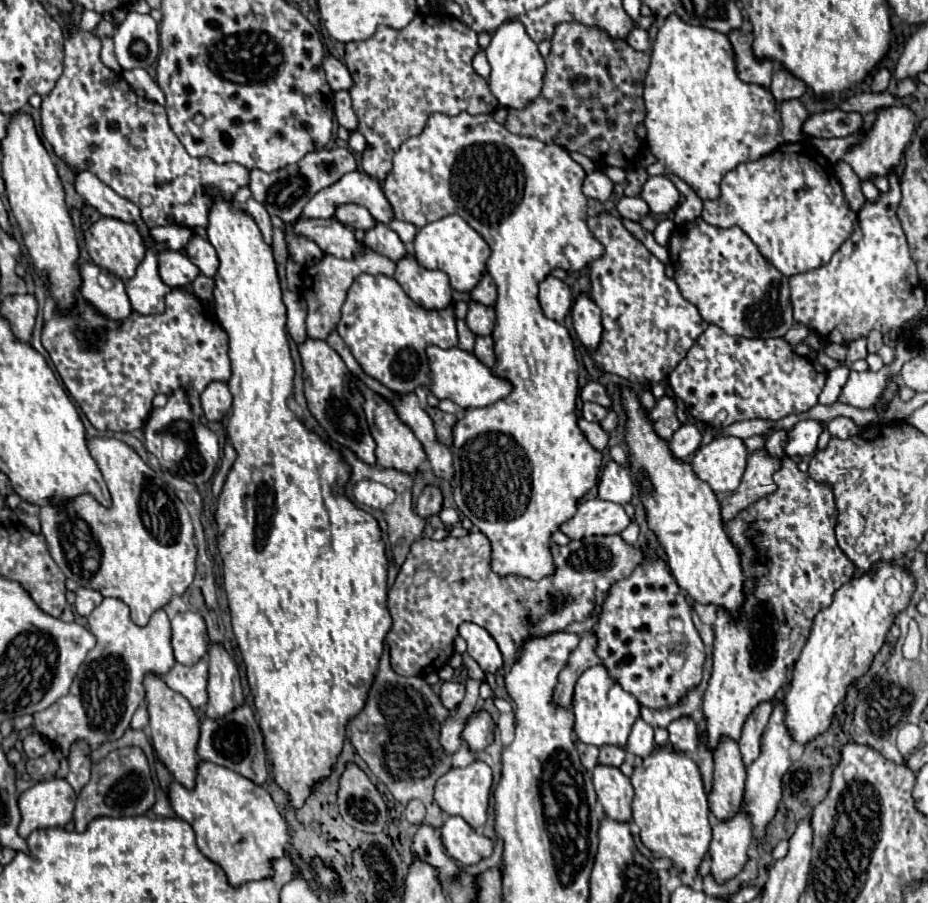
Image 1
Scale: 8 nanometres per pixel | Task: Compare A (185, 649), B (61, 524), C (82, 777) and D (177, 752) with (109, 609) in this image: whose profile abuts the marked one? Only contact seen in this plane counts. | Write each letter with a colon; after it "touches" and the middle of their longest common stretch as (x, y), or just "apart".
A: touches (173, 652)
B: touches (129, 612)
C: touches (78, 742)
D: touches (144, 683)

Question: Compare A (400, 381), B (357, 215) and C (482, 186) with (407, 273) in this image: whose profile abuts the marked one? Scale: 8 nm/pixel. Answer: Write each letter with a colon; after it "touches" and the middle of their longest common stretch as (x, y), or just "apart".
A: touches (413, 300)
B: apart
C: apart

